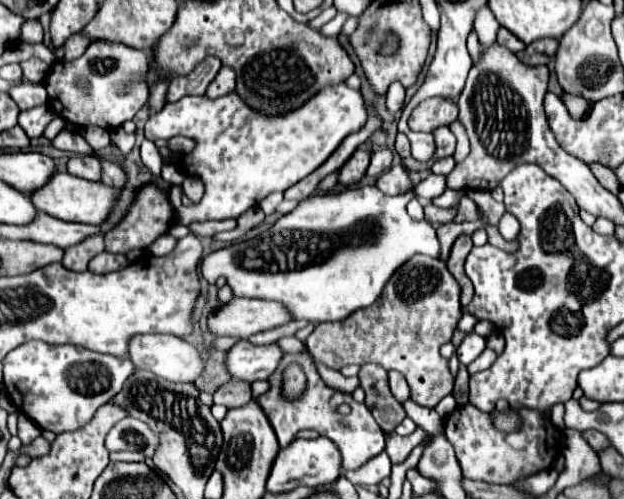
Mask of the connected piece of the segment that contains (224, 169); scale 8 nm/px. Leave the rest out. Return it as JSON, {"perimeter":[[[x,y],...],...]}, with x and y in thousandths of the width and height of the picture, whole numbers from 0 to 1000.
{"perimeter":[[[554,166],[519,174],[516,182],[510,182],[510,190],[497,194],[484,214],[462,222],[458,230],[420,230],[417,222],[407,222],[378,182],[372,182],[369,190],[356,190],[349,198],[337,198],[330,190],[304,190],[292,194],[282,206],[266,206],[256,226],[244,230],[244,238],[234,242],[234,279],[272,279],[279,271],[292,271],[311,279],[314,287],[311,303],[292,315],[288,339],[298,351],[317,355],[327,367],[330,383],[324,403],[316,411],[296,417],[290,411],[282,419],[284,447],[301,455],[308,445],[321,447],[337,439],[381,439],[388,427],[394,427],[401,415],[410,415],[433,387],[458,383],[462,375],[506,343],[548,287],[548,279],[574,263],[583,251],[583,242],[583,198],[577,182],[558,174]]]}

